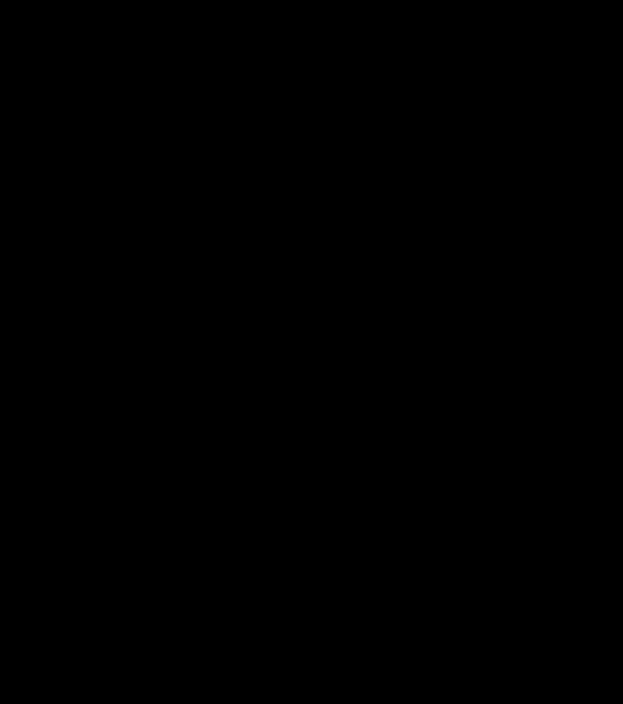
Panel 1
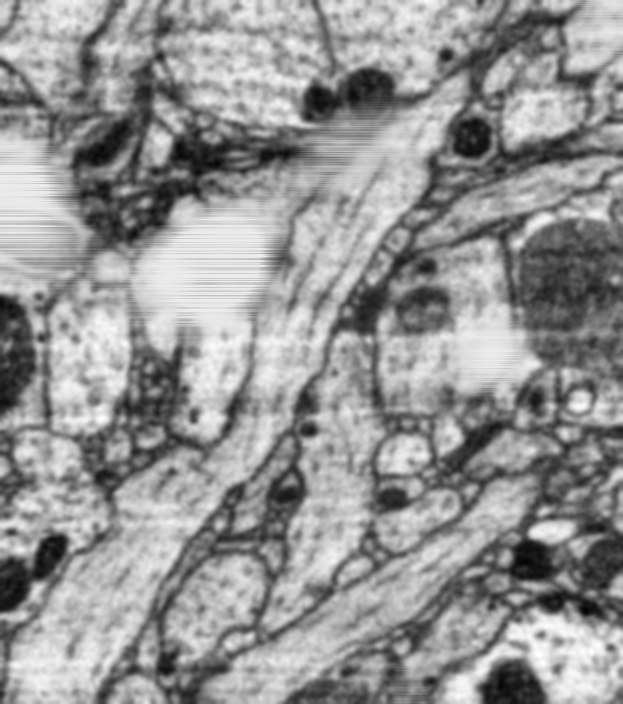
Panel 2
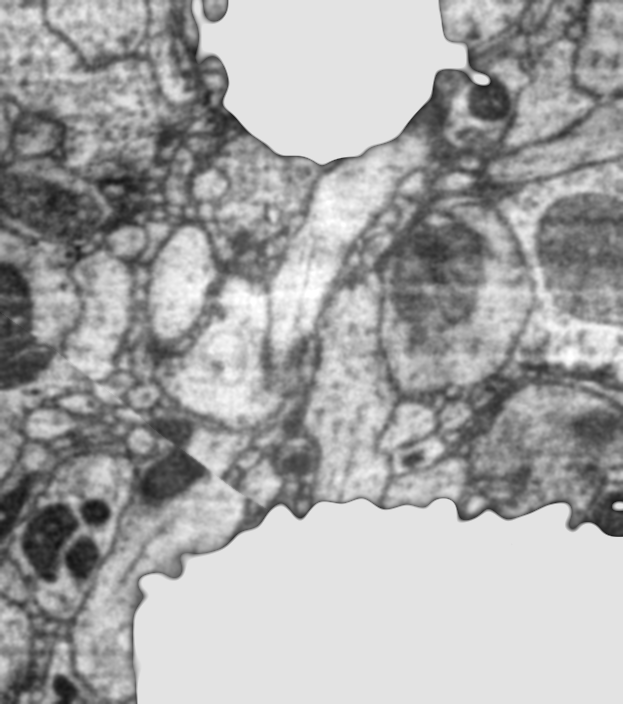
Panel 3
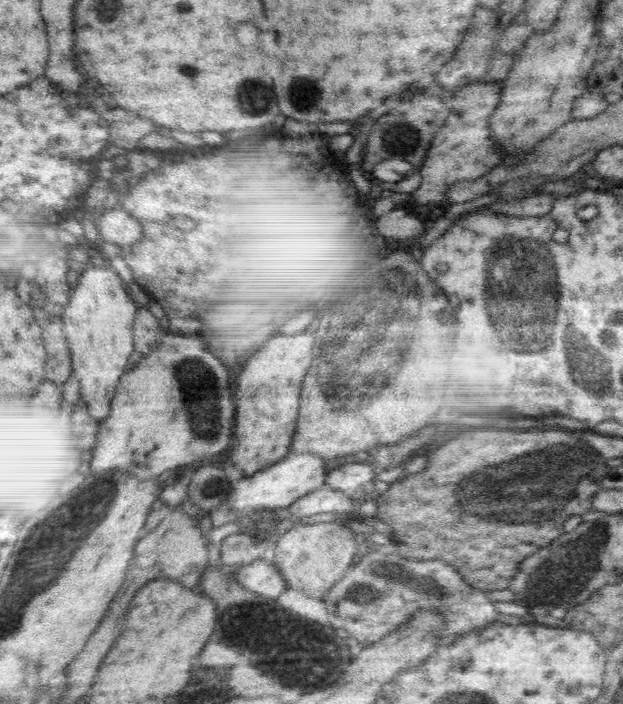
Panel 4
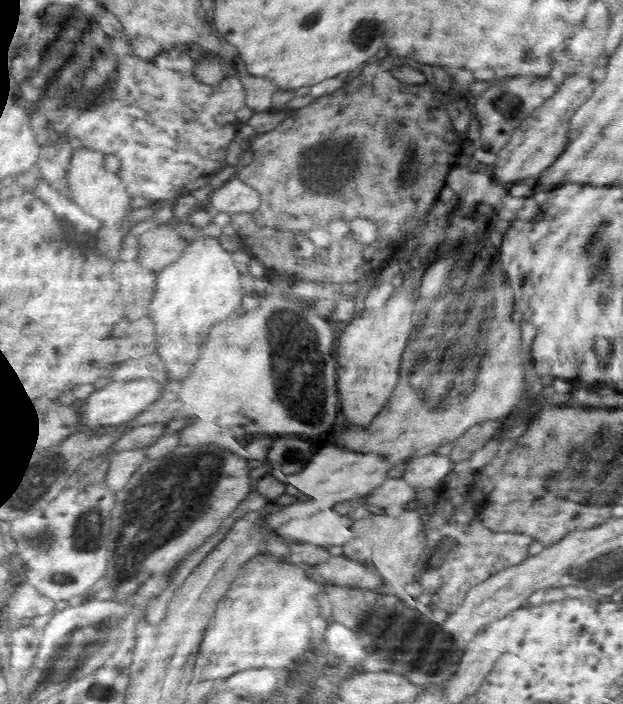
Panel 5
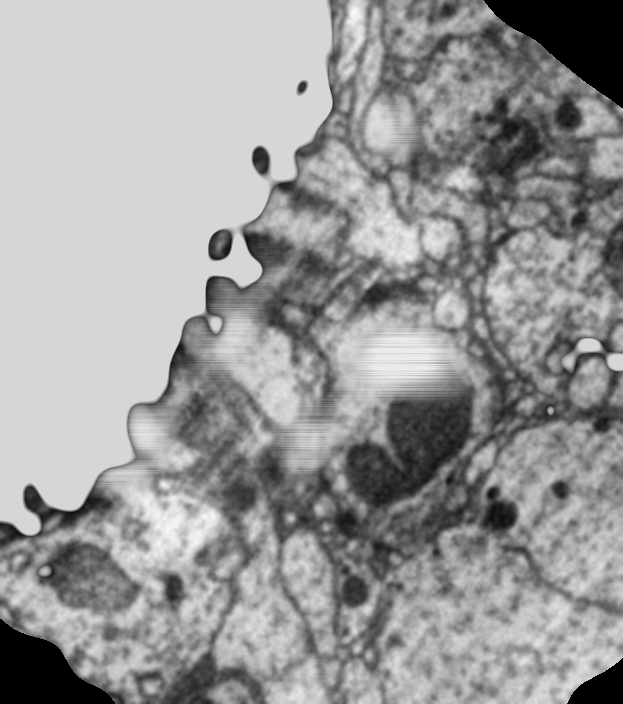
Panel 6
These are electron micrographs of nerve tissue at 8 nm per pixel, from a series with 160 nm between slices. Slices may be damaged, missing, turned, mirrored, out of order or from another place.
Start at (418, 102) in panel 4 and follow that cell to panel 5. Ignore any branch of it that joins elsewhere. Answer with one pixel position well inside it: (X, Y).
(500, 111)

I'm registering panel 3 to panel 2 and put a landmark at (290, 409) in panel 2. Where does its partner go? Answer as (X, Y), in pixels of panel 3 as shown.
(305, 360)

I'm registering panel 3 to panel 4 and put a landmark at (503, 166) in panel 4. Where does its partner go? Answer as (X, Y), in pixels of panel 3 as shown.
(578, 140)

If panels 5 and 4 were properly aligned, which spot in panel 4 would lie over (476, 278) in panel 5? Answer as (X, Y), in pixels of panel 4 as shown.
(394, 313)

